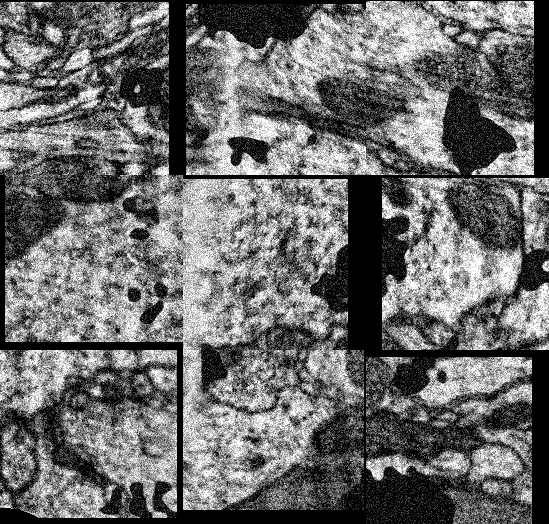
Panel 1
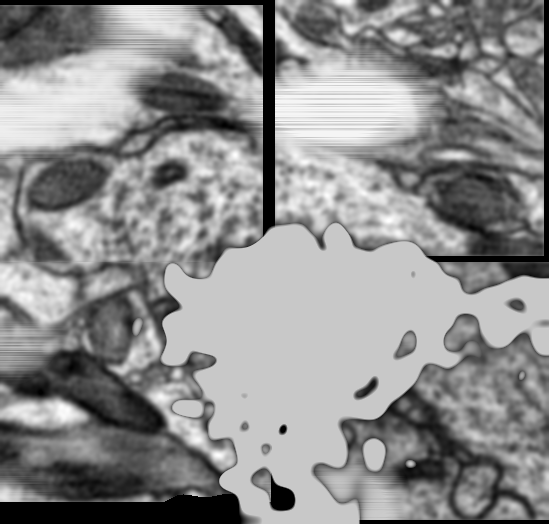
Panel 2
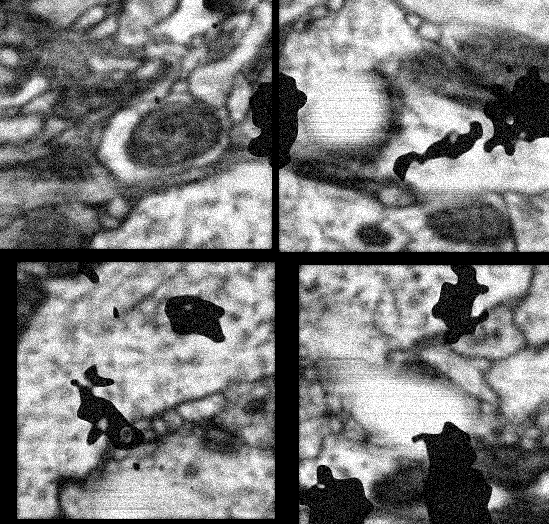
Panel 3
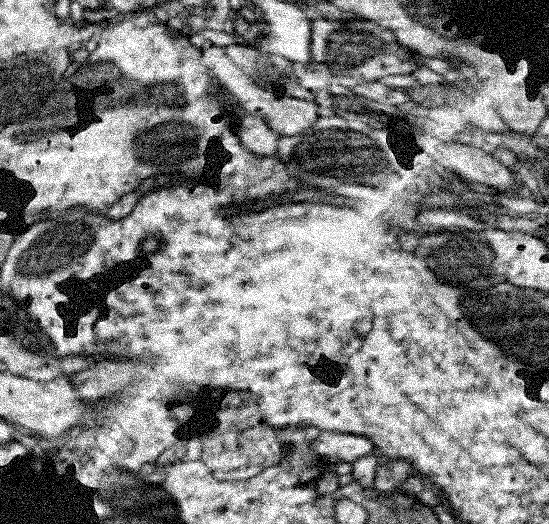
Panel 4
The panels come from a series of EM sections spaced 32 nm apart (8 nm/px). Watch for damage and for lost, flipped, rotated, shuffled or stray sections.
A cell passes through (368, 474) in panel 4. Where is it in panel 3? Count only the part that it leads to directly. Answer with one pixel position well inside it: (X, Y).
(174, 421)

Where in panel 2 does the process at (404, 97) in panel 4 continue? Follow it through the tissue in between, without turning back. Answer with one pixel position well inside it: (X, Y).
(400, 35)

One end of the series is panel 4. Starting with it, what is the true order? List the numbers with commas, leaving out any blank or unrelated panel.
4, 2, 1, 3

